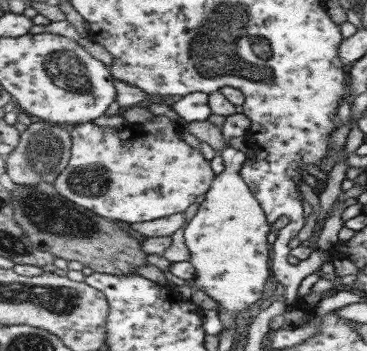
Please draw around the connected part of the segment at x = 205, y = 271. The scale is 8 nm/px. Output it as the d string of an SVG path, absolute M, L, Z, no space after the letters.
M238 149L223 153L225 170L216 176L206 201L185 229L191 262L197 267L195 285L219 303L221 309L242 313L264 297L268 279L274 277L273 249L268 243L272 223L264 206L243 176L249 158Z

